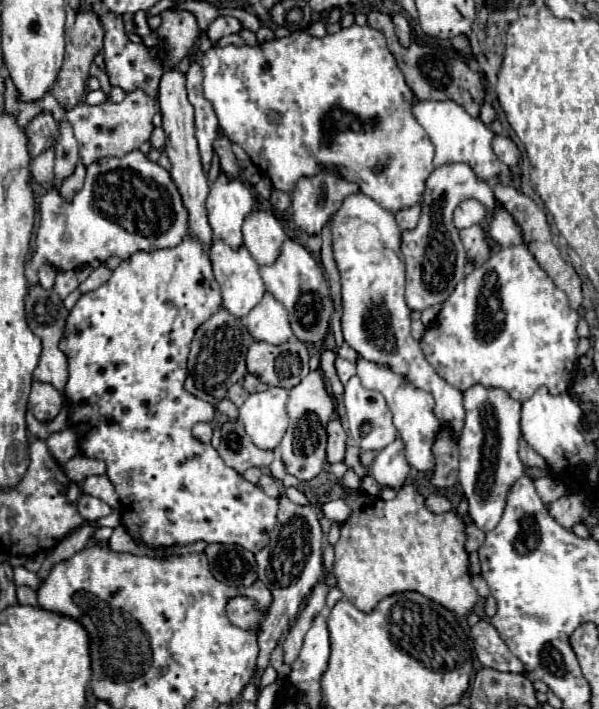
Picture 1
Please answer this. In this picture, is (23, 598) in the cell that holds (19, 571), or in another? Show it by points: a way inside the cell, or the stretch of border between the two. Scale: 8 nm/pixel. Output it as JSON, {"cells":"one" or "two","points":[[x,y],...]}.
{"cells":"two","points":[[17,587],[26,585],[37,591]]}

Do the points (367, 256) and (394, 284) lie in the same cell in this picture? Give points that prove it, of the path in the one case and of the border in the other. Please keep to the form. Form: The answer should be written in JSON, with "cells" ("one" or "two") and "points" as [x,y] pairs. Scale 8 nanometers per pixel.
{"cells":"one","points":[[384,263]]}

